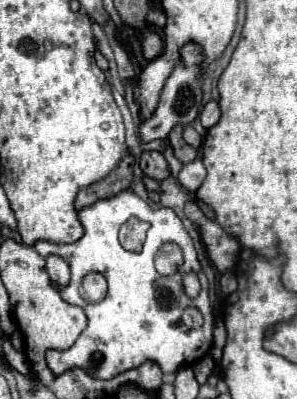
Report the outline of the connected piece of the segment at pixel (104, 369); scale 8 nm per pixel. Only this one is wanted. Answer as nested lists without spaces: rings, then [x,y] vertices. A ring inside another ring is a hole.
[[[123,191],[115,197],[101,199],[93,205],[81,209],[79,221],[85,229],[85,233],[79,241],[75,241],[75,243],[37,241],[33,245],[41,257],[59,255],[69,263],[71,283],[61,291],[63,299],[71,305],[83,307],[87,319],[89,319],[87,329],[79,335],[79,339],[75,341],[75,345],[71,349],[47,353],[49,369],[59,375],[71,367],[79,367],[79,369],[85,369],[85,373],[89,373],[91,377],[111,379],[127,369],[139,367],[145,361],[155,361],[163,373],[175,373],[179,367],[193,365],[203,355],[207,355],[213,345],[213,311],[209,305],[209,283],[207,283],[207,277],[201,273],[201,265],[197,259],[193,239],[185,231],[177,213],[169,207],[151,209],[135,193]],[[133,215],[151,225],[141,253],[127,253],[117,241],[117,231],[119,231],[121,223],[125,223]],[[165,243],[175,243],[183,251],[183,257],[185,257],[185,263],[171,277],[159,275],[153,265],[155,253]],[[189,271],[201,273],[201,293],[195,299],[189,299],[183,293],[183,285],[179,285],[179,275],[189,273]],[[87,273],[101,273],[101,275],[105,275],[105,279],[109,283],[107,297],[101,303],[85,303],[79,295],[81,279]],[[189,305],[195,305],[203,313],[205,323],[201,329],[189,331],[185,327],[179,327],[179,317],[181,317],[183,309]],[[95,353],[101,353],[99,361],[95,359]]]

